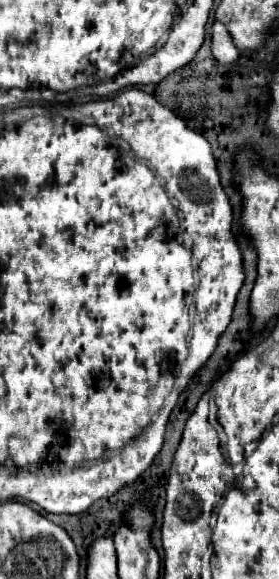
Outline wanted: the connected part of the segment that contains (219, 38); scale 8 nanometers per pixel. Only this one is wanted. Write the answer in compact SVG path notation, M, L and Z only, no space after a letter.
M215 21L211 25L211 51L213 51L213 57L217 59L217 63L221 63L221 65L231 65L231 63L239 61L239 57L241 57L241 53L233 45L233 37L229 35L229 29L221 21Z

